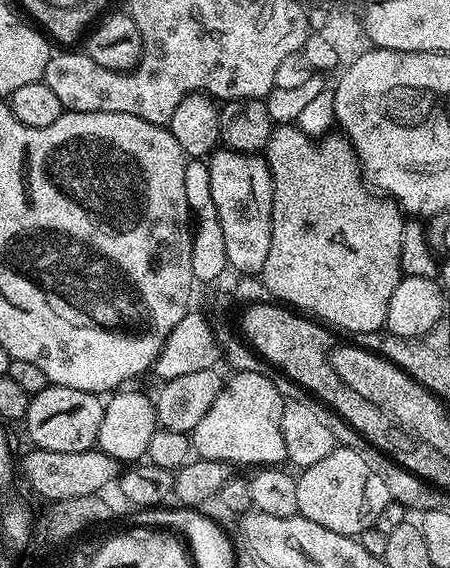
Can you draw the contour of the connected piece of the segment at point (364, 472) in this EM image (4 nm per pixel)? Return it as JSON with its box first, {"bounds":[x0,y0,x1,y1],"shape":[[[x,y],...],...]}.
{"bounds":[296,447,393,538],"shape":[[[336,447],[326,454],[322,462],[314,462],[314,466],[303,469],[296,476],[298,486],[298,513],[310,518],[310,522],[318,522],[318,526],[326,530],[334,530],[334,534],[346,534],[359,538],[365,530],[375,525],[378,514],[393,503],[390,490],[386,490],[386,482],[366,466],[365,460],[354,450]]]}

